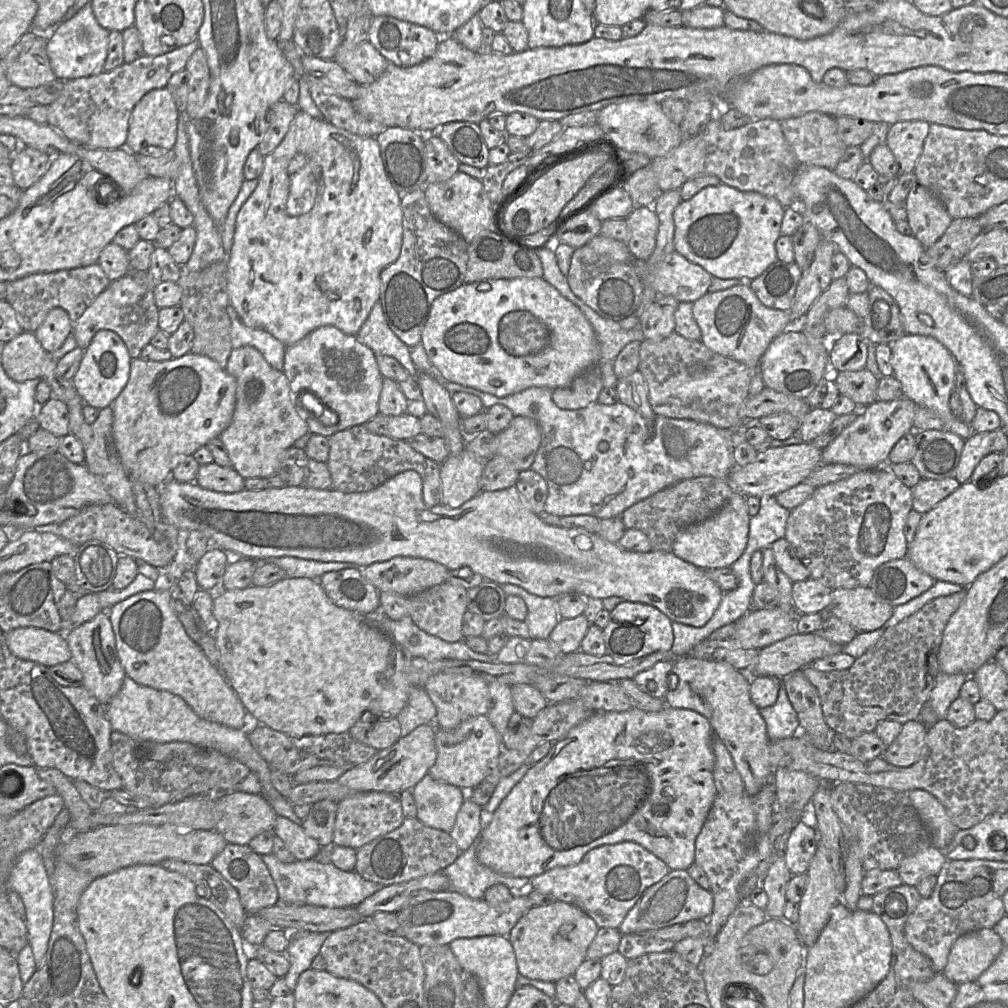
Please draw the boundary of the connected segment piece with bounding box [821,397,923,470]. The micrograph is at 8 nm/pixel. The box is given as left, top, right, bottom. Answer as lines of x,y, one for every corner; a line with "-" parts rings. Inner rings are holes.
902,397
888,402
875,401
862,407
856,419
821,452
822,464
846,464
858,470
873,470
885,467
888,456
895,443
906,433
915,431
913,421
919,406
912,400

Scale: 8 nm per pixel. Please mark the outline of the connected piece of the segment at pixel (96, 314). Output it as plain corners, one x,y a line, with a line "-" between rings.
132,274
110,282
94,302
73,324
72,333
77,346
86,349
99,330
115,332
125,343
131,359
139,358
143,347
150,343
158,328
159,308
155,304
152,290
139,285

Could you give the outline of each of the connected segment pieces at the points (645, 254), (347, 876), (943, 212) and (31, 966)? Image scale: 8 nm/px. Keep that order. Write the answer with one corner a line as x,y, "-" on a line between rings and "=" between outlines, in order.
635,207
626,217
630,230
627,247
633,260
646,261
656,246
658,218
654,210
648,207
=
272,854
261,856
266,865
274,884
277,888
279,902
289,906
316,906
325,908
346,908
356,907
360,902
380,890
383,885
380,883
365,880
358,873
353,871
342,871
335,867
331,862
319,859
309,859
303,861
294,861
290,864
280,862
=
916,184
906,200
907,222
913,236
927,248
949,227
952,218
940,200
926,187
=
36,849
27,850
18,857
8,879
7,890
18,893
25,907
24,921
28,933
28,944
15,954
20,979
24,985
43,964
54,920
51,879
46,872
41,854

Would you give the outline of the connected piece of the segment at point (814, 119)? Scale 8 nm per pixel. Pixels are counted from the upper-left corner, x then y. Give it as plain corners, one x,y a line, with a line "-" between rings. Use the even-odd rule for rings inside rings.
808,112
780,121
783,135
800,166
818,166
834,170
847,147
840,139
836,118
820,112

